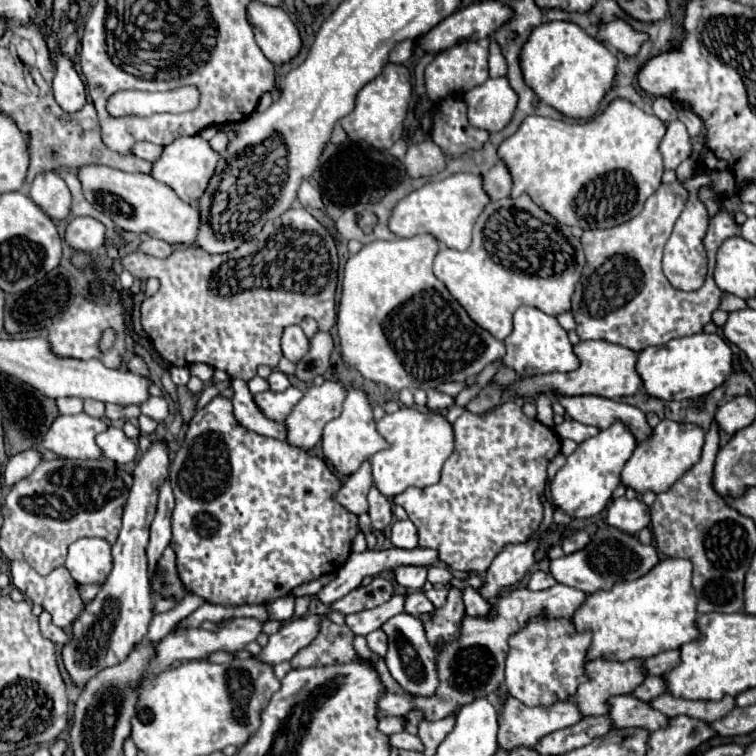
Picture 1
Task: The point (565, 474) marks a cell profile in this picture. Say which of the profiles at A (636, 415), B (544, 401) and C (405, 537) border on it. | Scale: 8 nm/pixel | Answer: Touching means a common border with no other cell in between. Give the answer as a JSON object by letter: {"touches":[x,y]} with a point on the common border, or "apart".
{"A":{"touches":[623,424]},"B":"apart","C":"apart"}

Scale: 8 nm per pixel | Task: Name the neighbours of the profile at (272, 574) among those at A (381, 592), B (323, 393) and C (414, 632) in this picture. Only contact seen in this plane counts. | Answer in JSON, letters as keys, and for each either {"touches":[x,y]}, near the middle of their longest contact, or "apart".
{"A":"apart","B":{"touches":[296,446]},"C":"apart"}

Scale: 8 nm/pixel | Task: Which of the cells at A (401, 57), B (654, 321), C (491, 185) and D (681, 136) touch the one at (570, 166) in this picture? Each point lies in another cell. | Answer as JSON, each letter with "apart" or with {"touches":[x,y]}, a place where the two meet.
{"A":"apart","B":{"touches":[626,220]},"C":{"touches":[511,175]},"D":{"touches":[659,147]}}

